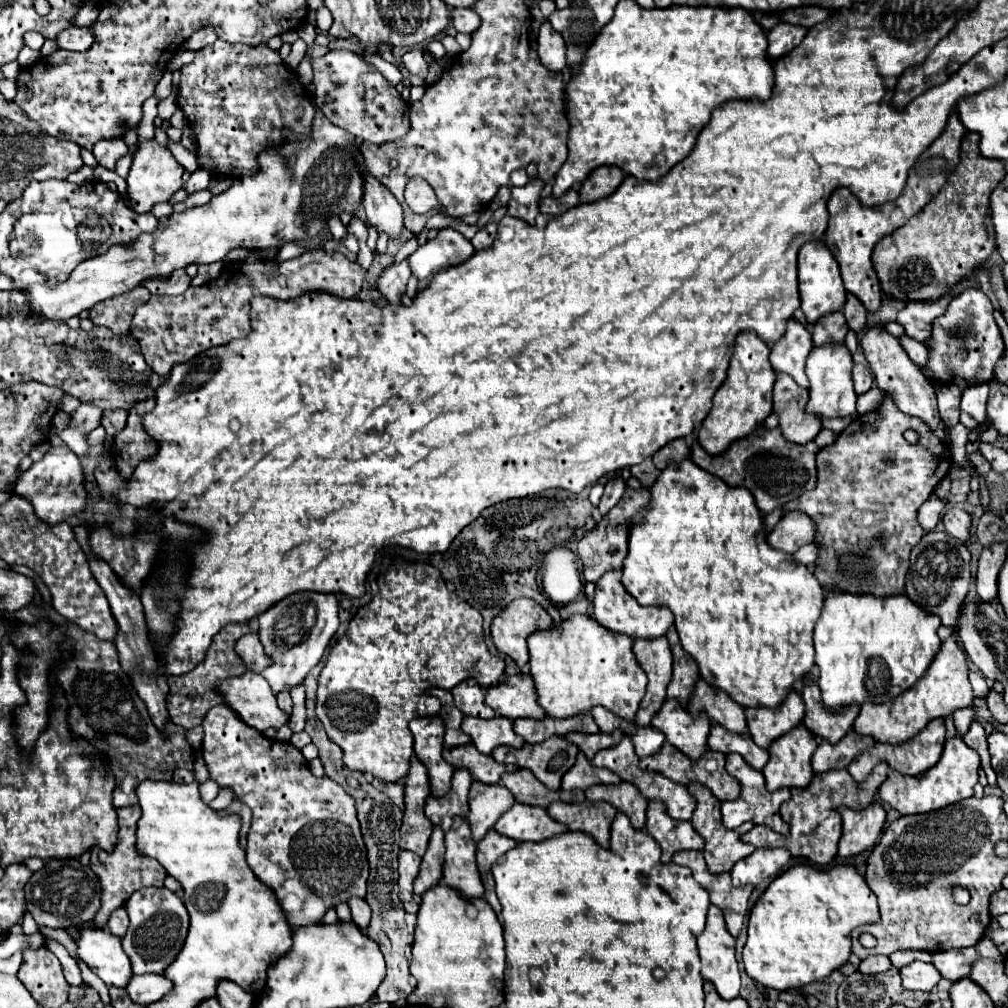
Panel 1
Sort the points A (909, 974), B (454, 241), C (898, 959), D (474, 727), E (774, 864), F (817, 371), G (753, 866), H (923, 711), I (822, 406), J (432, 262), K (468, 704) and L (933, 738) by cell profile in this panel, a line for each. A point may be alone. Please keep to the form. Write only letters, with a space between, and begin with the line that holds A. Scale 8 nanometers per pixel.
A
B J
C
D
E G
F I
H
K
L

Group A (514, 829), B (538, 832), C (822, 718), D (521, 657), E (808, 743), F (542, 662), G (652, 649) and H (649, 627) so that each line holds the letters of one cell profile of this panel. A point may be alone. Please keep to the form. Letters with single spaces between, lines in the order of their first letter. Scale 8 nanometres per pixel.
A B
C
D
E
F
G
H

